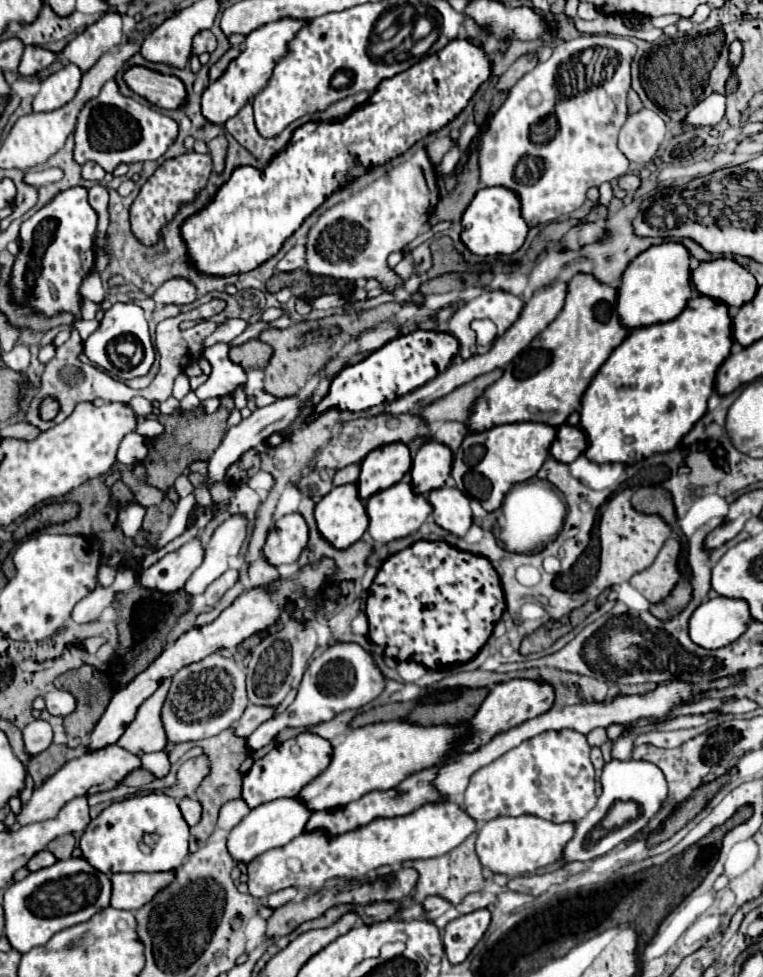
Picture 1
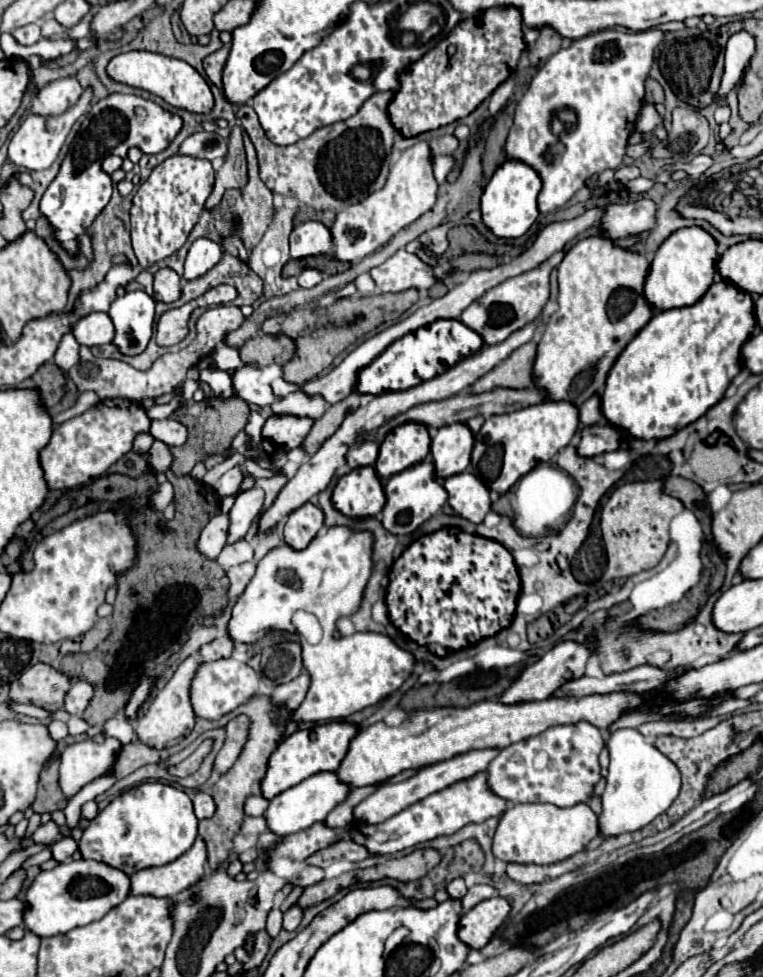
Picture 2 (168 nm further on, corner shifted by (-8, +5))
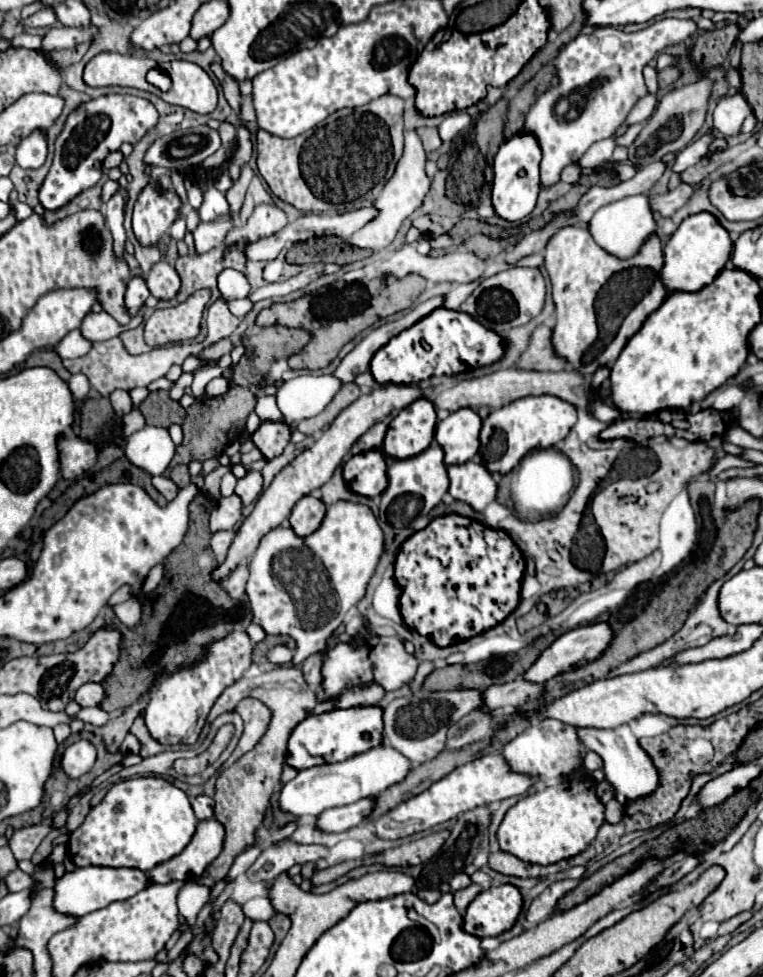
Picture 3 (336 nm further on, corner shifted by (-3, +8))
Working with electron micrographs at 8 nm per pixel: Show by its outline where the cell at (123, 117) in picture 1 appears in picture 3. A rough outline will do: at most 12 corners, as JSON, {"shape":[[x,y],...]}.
{"shape":[[103,95],[57,137],[39,203],[57,211],[103,175],[123,141],[157,123],[153,103]]}

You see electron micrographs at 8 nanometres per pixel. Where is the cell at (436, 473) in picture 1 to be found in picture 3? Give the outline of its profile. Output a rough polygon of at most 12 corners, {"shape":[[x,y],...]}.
{"shape":[[453,411],[435,429],[445,465],[467,463],[479,449],[481,419]]}

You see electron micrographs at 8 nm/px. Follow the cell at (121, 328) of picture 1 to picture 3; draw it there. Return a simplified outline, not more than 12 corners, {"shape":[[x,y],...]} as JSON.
{"shape":[[133,277],[125,291],[125,311],[135,317],[145,307],[145,279]]}

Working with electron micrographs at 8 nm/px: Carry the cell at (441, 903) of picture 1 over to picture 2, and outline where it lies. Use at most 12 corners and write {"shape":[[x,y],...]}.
{"shape":[[462,878],[446,886],[450,898],[460,898],[466,894],[466,884]]}

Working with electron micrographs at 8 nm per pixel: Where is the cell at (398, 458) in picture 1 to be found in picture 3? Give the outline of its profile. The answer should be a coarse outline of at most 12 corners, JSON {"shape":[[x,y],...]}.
{"shape":[[417,399],[389,423],[383,455],[409,459],[429,447],[435,407]]}

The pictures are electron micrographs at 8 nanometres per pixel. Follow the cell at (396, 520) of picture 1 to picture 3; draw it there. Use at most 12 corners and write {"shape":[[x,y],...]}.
{"shape":[[431,443],[387,469],[379,519],[407,527],[447,493],[443,451]]}

